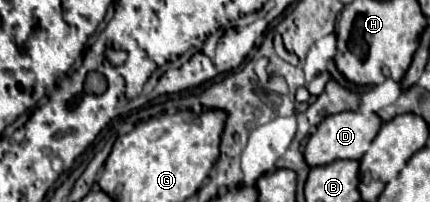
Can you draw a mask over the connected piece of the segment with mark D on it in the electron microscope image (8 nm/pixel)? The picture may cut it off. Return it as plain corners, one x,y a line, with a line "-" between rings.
343,111
343,113
337,113
337,115
329,115
319,123
315,133
309,137
305,151
303,151
305,161
307,161
309,167
327,165
327,163
333,163
335,159
355,159
355,161
359,161
365,155
365,151
369,149
375,135
379,133
379,127
381,127
381,119
375,113

